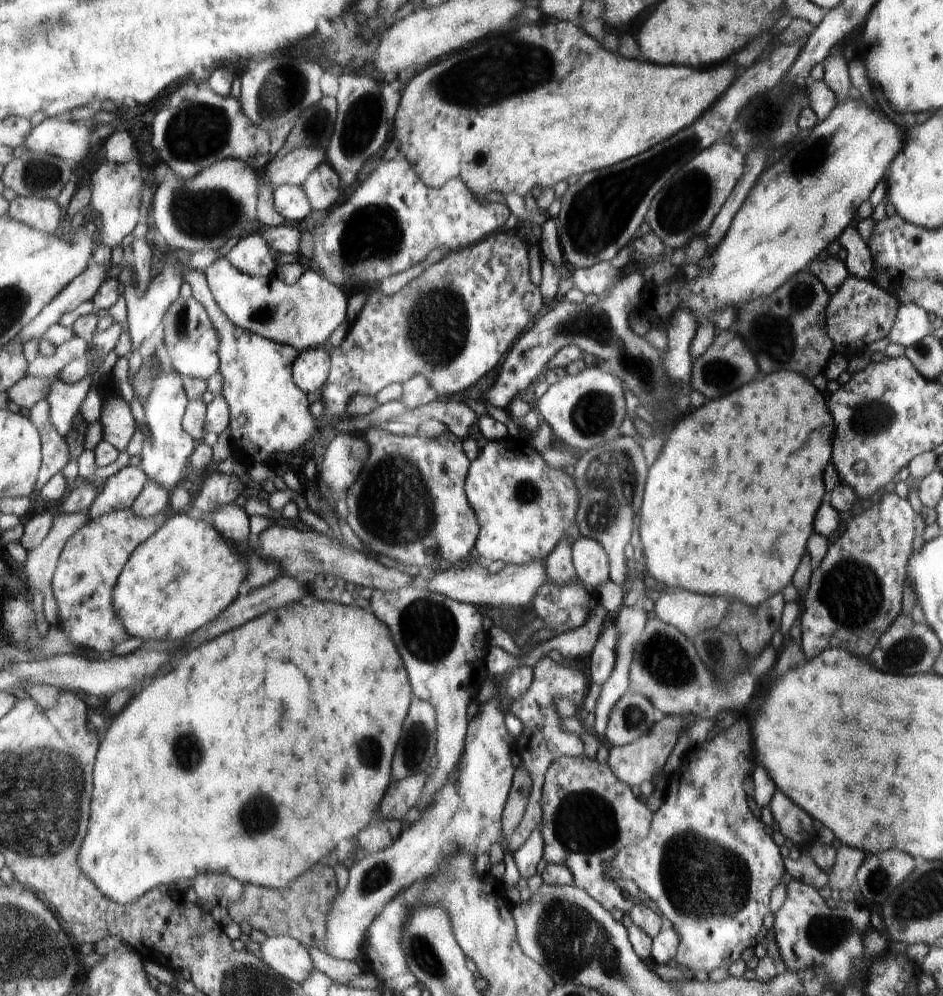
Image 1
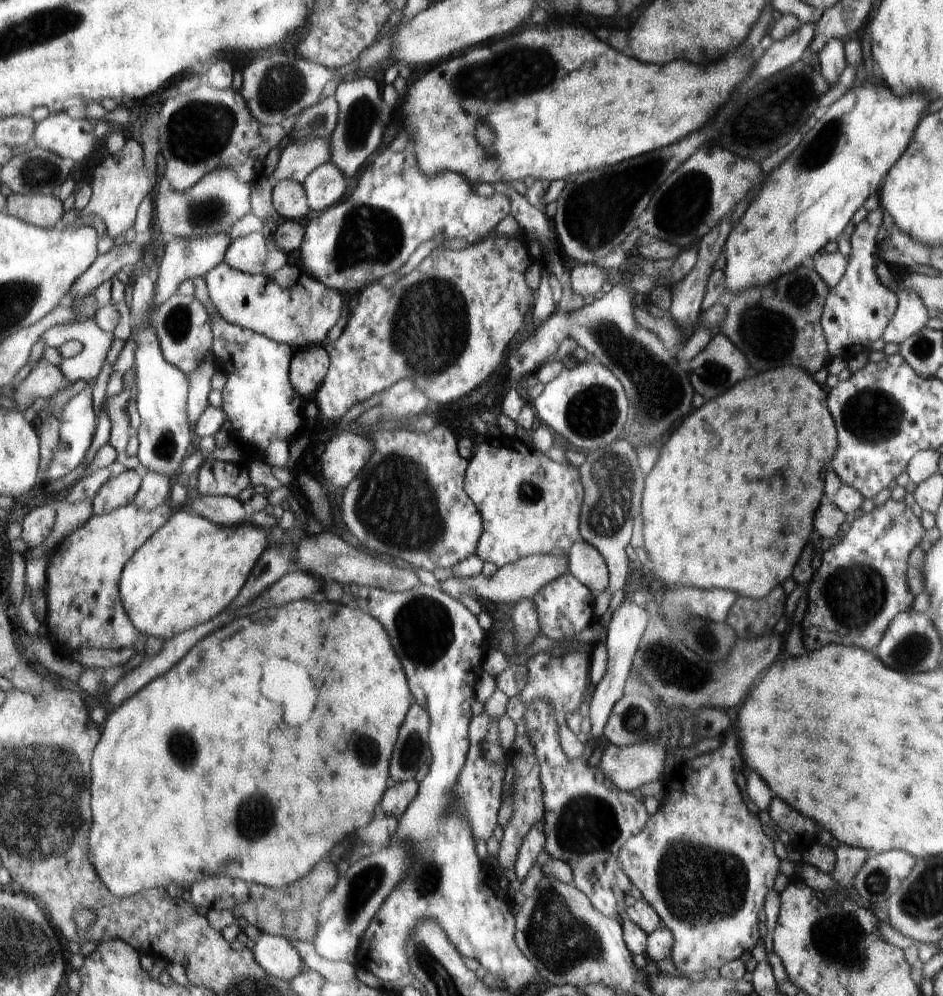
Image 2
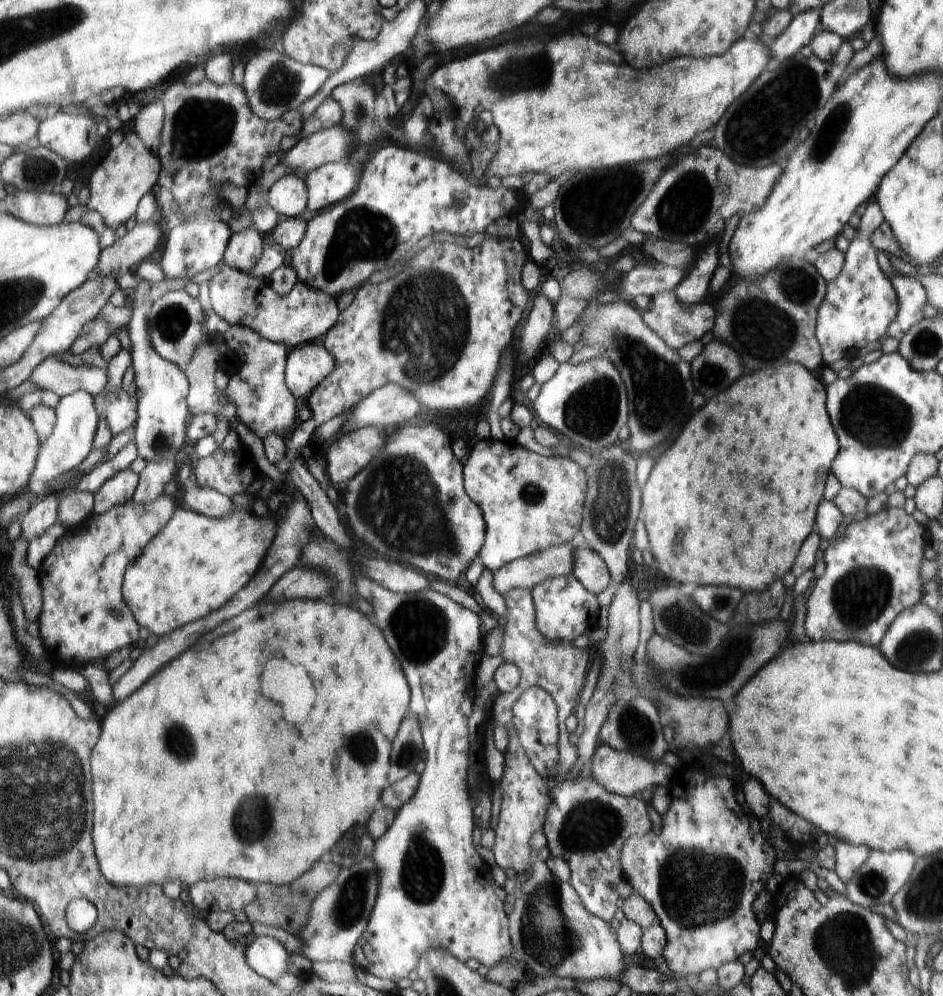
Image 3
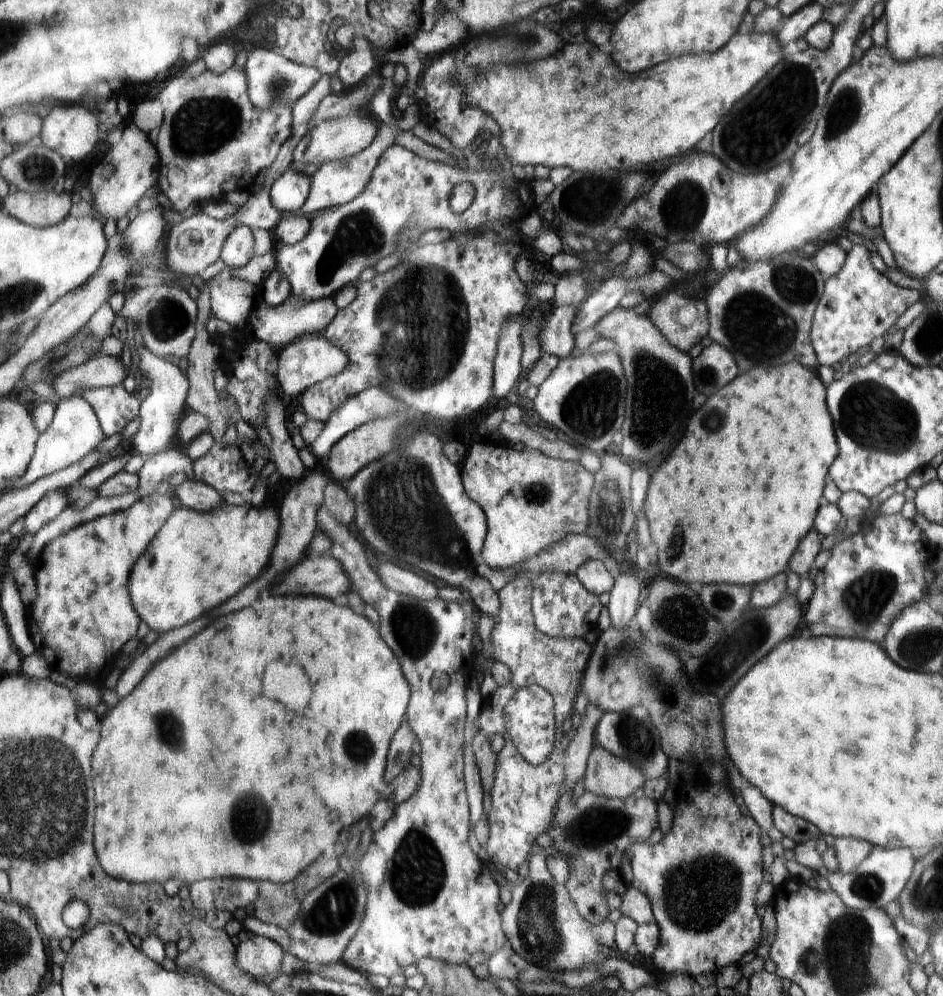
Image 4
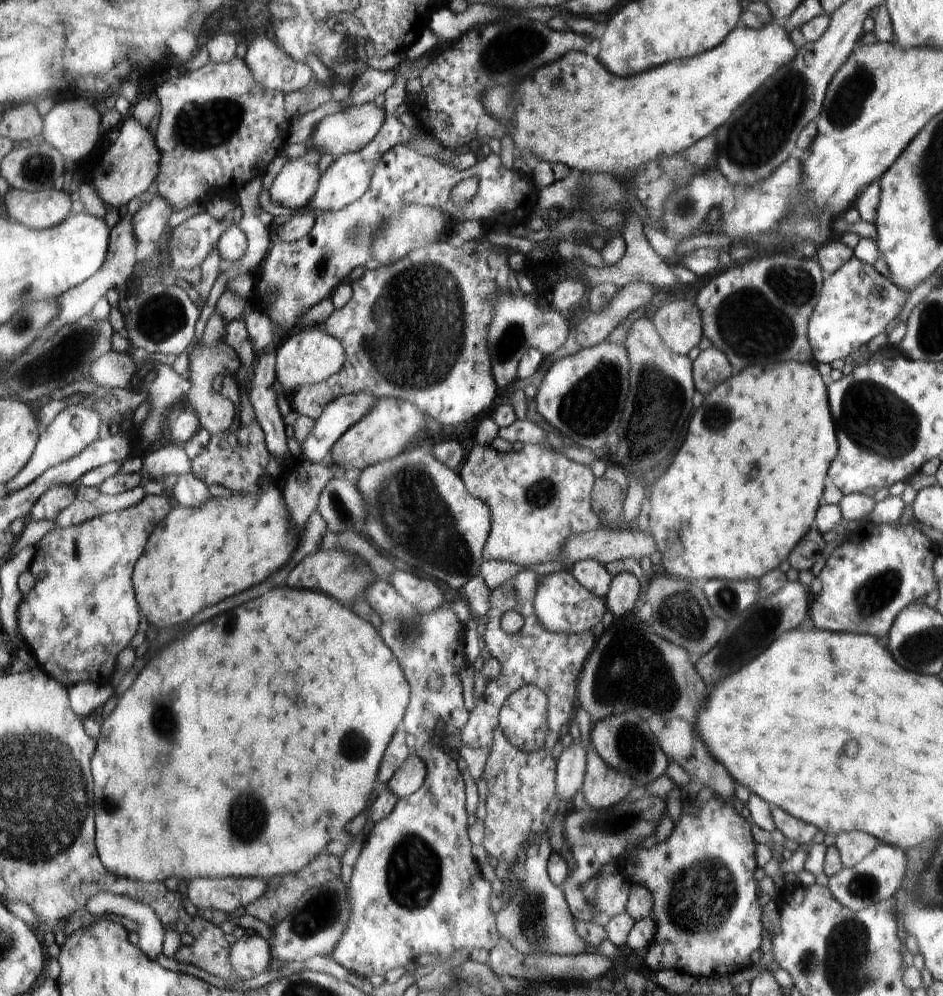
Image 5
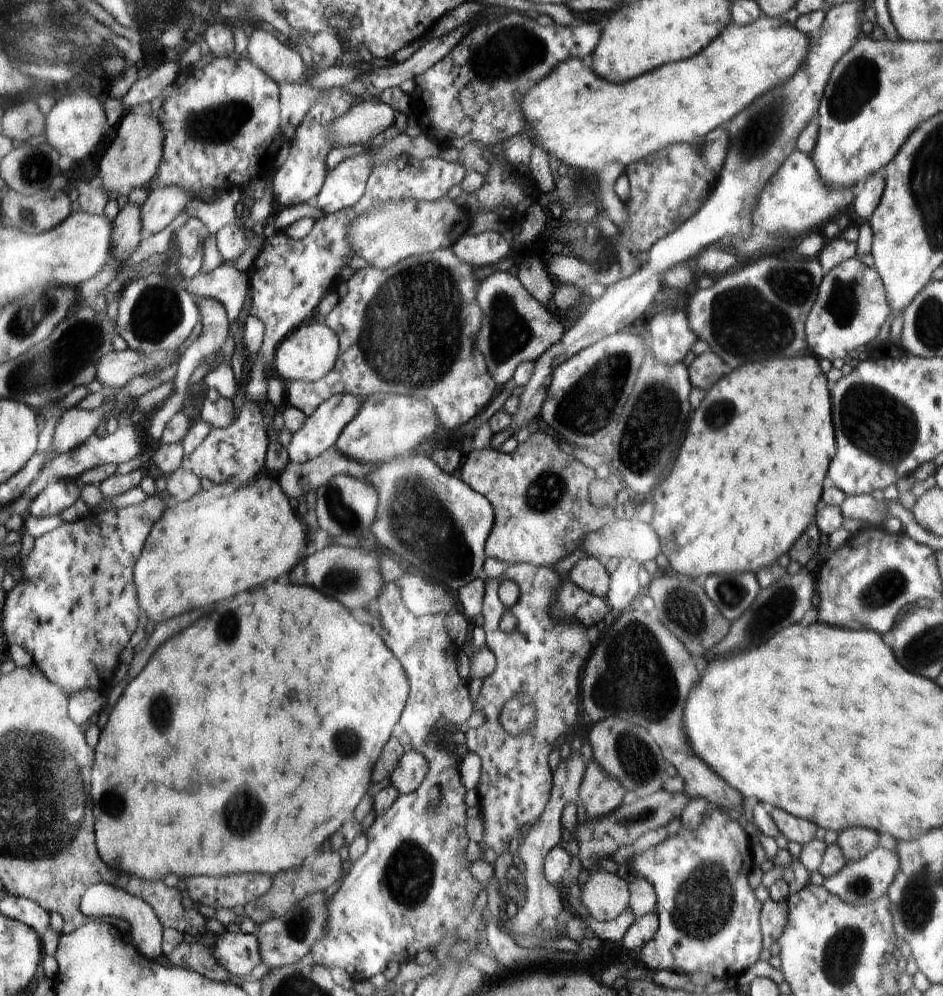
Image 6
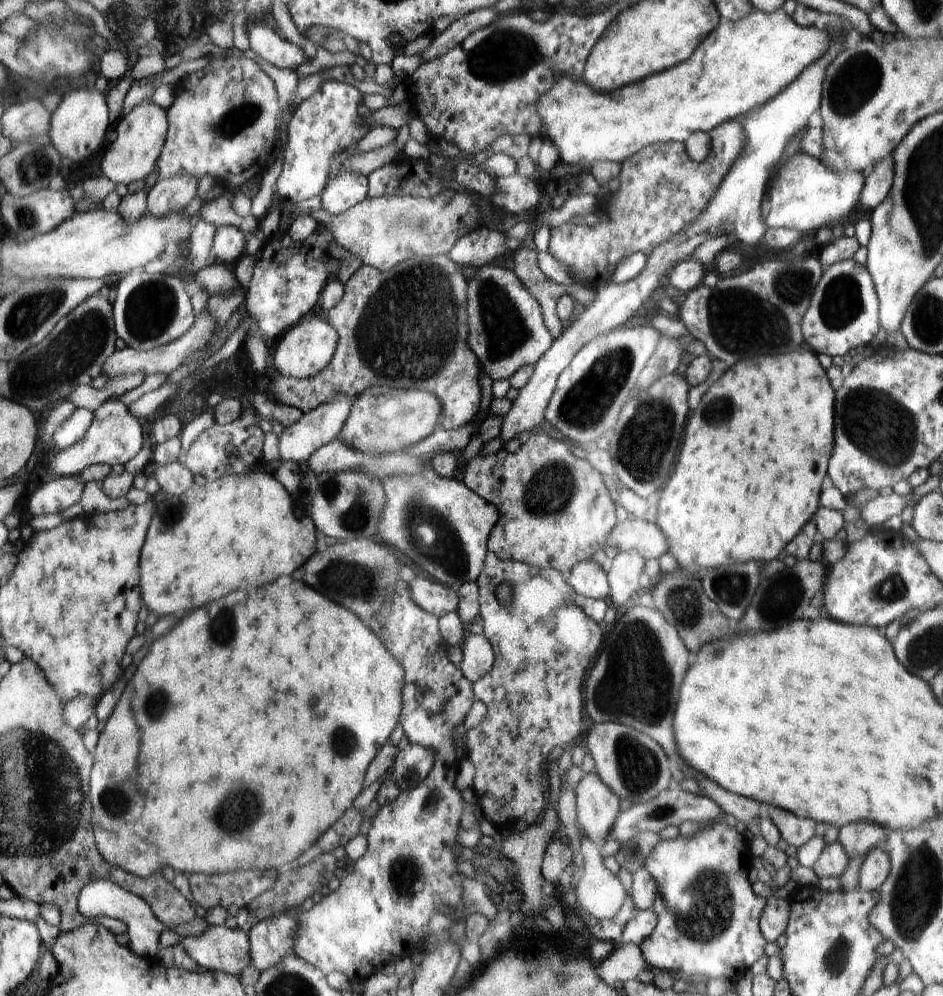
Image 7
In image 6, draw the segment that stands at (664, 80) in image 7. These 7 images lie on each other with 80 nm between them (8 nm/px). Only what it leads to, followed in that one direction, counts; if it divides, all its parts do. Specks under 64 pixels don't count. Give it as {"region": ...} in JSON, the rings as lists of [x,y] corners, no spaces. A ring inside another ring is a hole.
{"region":[[[762,14],[744,26],[731,21],[718,36],[722,42],[716,42],[715,39],[698,56],[674,64],[664,64],[650,74],[622,84],[600,80],[600,76],[594,74],[592,68],[578,58],[562,62],[548,77],[538,82],[538,86],[534,86],[522,102],[526,120],[530,122],[527,132],[530,140],[533,145],[542,146],[547,154],[558,156],[560,163],[566,162],[572,168],[596,172],[612,162],[628,166],[630,162],[638,162],[642,156],[658,152],[668,144],[692,144],[710,131],[726,126],[736,116],[736,112],[752,106],[764,96],[768,88],[776,88],[776,84],[782,86],[782,82],[786,82],[800,68],[804,58],[808,58],[810,48],[810,36],[790,26],[785,16],[770,17]]]}

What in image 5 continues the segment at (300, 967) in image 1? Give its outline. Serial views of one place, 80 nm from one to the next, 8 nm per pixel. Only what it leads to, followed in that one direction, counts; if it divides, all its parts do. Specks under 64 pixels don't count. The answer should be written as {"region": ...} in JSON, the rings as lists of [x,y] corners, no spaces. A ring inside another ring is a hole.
{"region":[[[253,933],[235,940],[229,956],[237,976],[246,980],[266,972],[272,958],[271,944],[262,936]]]}

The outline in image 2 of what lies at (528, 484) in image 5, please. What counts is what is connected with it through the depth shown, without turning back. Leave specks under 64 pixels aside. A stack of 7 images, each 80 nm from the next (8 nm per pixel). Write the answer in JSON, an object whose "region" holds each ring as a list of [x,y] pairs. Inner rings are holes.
{"region":[[[504,434],[488,437],[475,447],[466,470],[465,484],[466,494],[473,499],[485,523],[476,552],[484,563],[491,562],[500,568],[532,555],[568,552],[580,540],[580,514],[585,489],[577,467],[552,461],[517,437]]]}

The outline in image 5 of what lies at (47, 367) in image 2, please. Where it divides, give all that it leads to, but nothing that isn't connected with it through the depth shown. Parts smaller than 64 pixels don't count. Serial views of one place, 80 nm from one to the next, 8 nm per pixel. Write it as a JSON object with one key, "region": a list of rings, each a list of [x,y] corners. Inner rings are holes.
{"region":[[[114,351],[103,354],[90,366],[90,382],[106,388],[127,388],[138,372],[131,354]]]}

